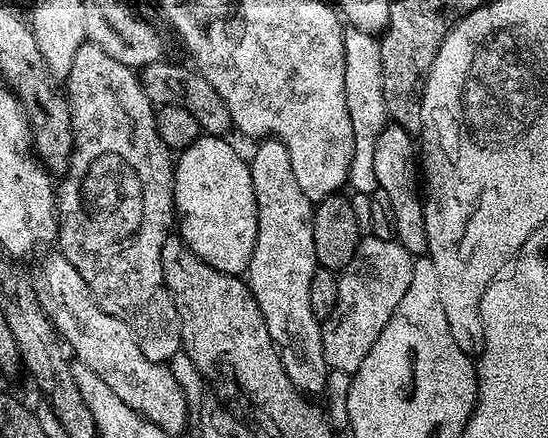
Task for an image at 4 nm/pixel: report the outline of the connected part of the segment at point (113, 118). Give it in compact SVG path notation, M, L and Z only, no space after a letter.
M85 41L81 48L75 53L70 75L64 81L64 97L70 104L70 119L72 120L72 132L74 133L74 150L70 153L70 167L65 176L57 183L57 216L58 237L56 239L57 249L66 257L68 264L76 268L80 274L80 280L90 289L90 294L96 300L96 304L104 312L108 312L124 324L134 334L135 340L140 344L140 352L148 356L153 362L169 363L175 354L182 350L182 330L178 327L178 313L170 299L170 293L166 290L164 276L160 268L160 248L164 246L164 240L171 237L172 227L176 222L176 211L174 208L174 168L172 152L162 143L162 137L158 134L158 119L155 107L148 100L148 96L142 90L139 75L133 69L120 60L112 60L108 52L104 52L92 42Z

